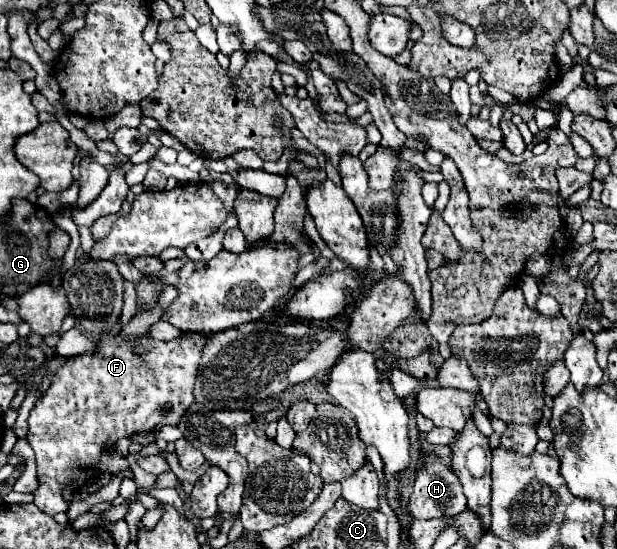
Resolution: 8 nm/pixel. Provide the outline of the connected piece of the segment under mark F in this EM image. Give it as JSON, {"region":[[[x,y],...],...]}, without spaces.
{"region":[[[188,334],[170,342],[160,342],[150,336],[142,336],[138,342],[128,344],[122,342],[120,336],[106,336],[98,342],[96,354],[68,358],[68,362],[56,372],[52,386],[42,394],[28,418],[30,426],[26,438],[35,453],[40,480],[40,488],[34,492],[34,502],[42,512],[50,516],[66,512],[68,502],[64,502],[62,498],[62,486],[68,482],[72,482],[76,488],[84,486],[96,474],[96,464],[102,450],[114,446],[116,440],[132,436],[140,430],[176,426],[184,410],[192,404],[194,376],[198,372],[204,338],[206,336],[202,334]]]}

